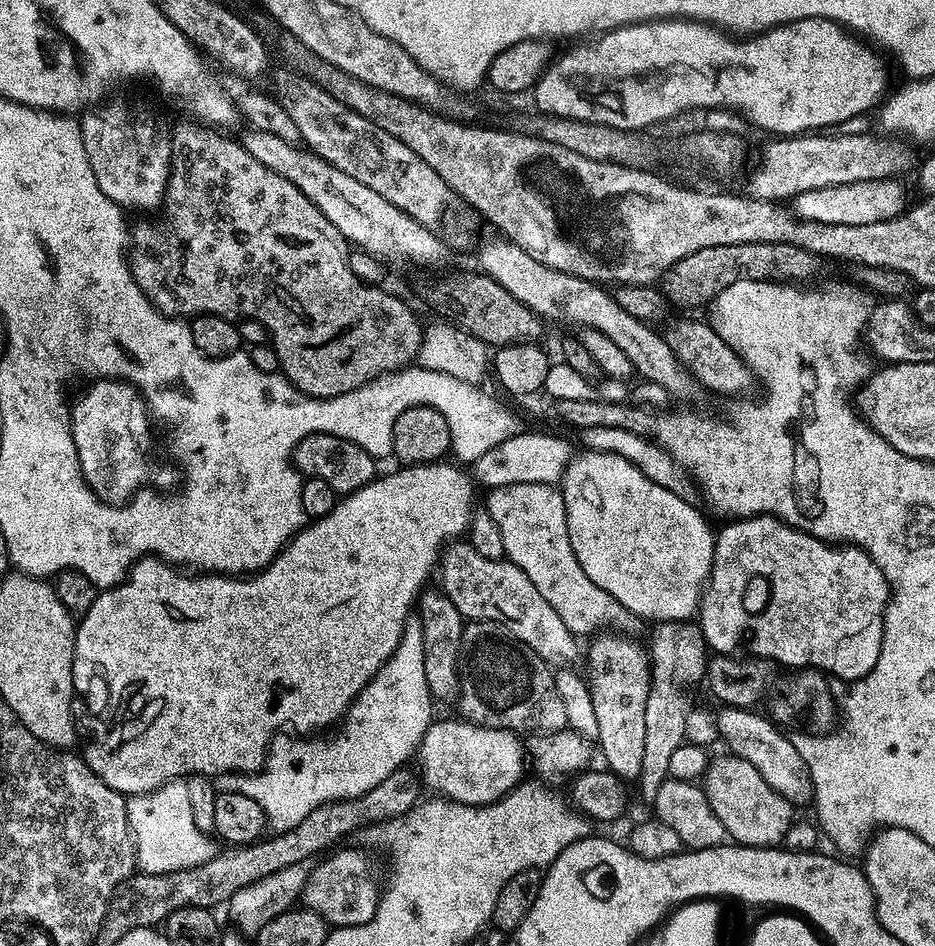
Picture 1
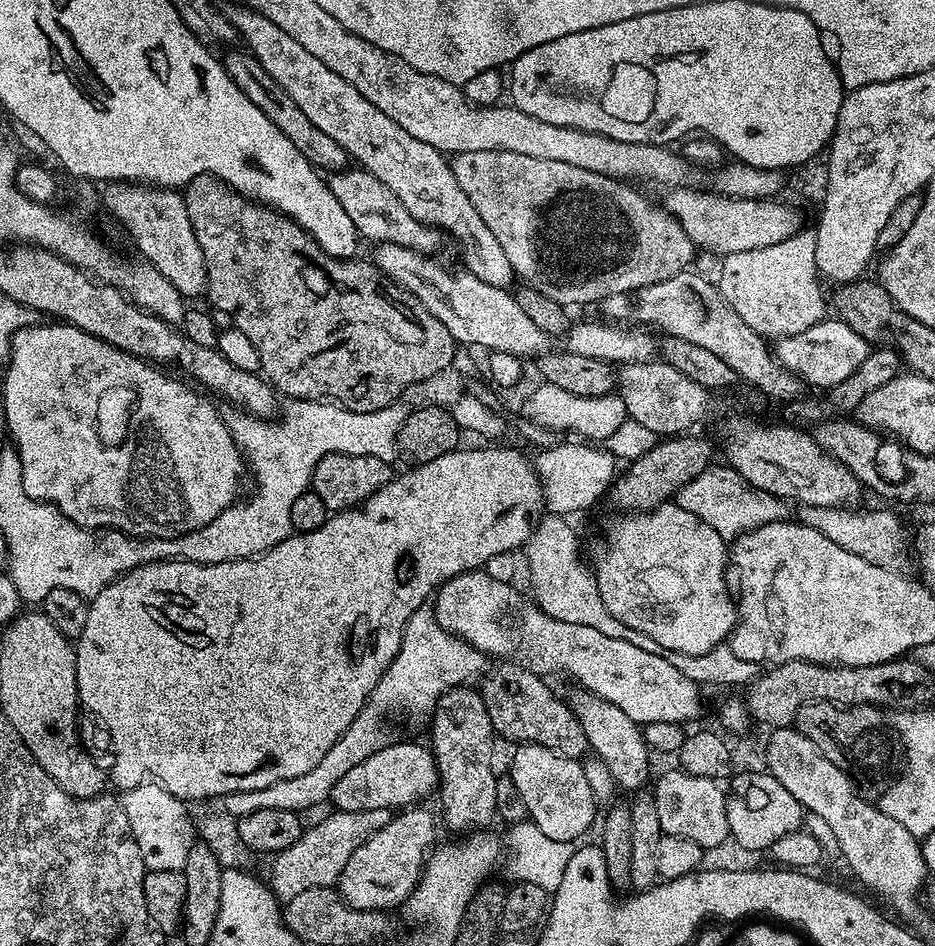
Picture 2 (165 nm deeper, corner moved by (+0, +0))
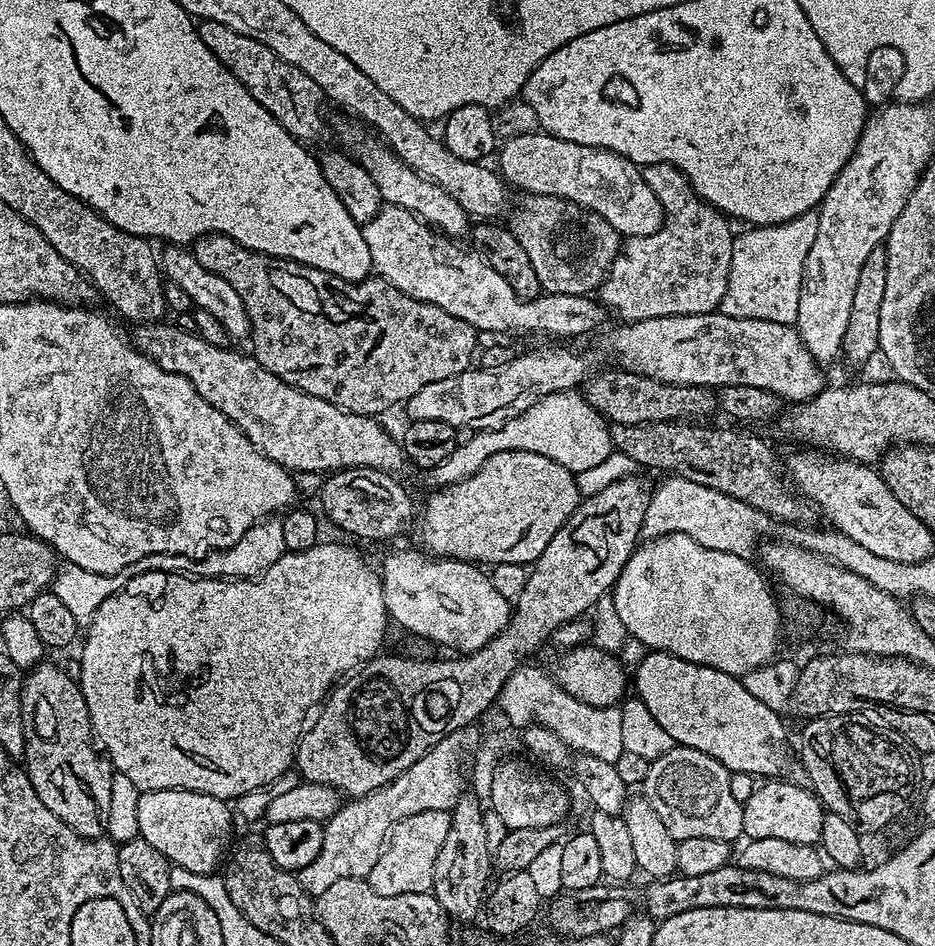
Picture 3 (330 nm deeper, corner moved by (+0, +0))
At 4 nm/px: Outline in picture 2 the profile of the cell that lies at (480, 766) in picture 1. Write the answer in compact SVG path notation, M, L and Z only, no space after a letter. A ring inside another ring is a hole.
M389 742L389 744L384 747L378 749L377 752L372 754L370 758L363 760L358 764L358 766L354 766L354 770L348 770L346 774L342 776L338 780L335 786L332 787L330 793L331 803L336 803L335 807L339 809L341 812L361 812L362 810L400 810L405 806L415 805L417 802L424 802L428 795L435 793L437 791L438 785L440 783L440 771L436 768L436 757L432 754L431 747L425 746L424 748L420 744L396 744L396 742Z

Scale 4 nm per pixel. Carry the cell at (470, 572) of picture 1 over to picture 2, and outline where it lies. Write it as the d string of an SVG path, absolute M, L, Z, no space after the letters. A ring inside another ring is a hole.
M576 690L570 699L572 713L582 722L582 730L586 730L589 749L606 762L610 774L614 774L614 782L617 789L635 793L648 780L648 756L650 749L646 741L641 725L636 724L623 710L618 710L614 702L606 702L598 698L593 692Z

